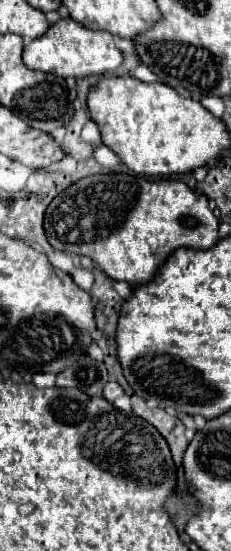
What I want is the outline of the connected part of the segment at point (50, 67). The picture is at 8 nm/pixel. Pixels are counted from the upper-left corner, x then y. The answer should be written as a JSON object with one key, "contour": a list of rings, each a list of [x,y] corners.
{"contour":[[[69,17],[51,25],[51,31],[47,31],[41,39],[27,43],[23,49],[23,61],[33,71],[83,79],[89,75],[103,75],[115,71],[123,63],[123,53],[115,47],[113,37],[109,33],[85,29],[81,23]]]}

